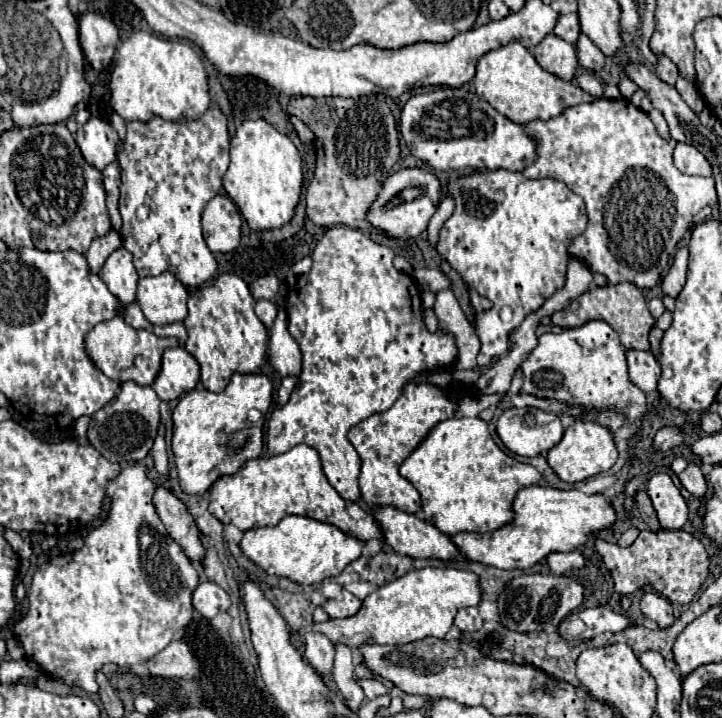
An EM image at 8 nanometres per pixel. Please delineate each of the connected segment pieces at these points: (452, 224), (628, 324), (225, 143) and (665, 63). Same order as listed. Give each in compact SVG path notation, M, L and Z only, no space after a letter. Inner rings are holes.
M496 169L496 171L484 171L484 173L466 173L466 175L456 175L450 183L448 183L448 191L454 195L456 199L456 209L452 213L452 217L444 223L444 227L440 229L440 239L438 239L438 253L442 259L446 259L460 275L462 279L472 287L476 289L482 297L490 299L494 303L494 307L510 307L512 309L512 315L514 315L514 321L516 325L510 325L510 329L518 327L532 311L536 311L548 297L552 297L562 285L564 285L564 279L566 279L566 265L570 261L570 255L568 255L568 245L570 241L580 235L586 225L588 225L588 215L586 215L586 207L584 207L584 201L572 193L564 183L556 181L556 179L526 179L522 173L514 173L514 171L506 171L506 169Z
M620 283L620 285L594 287L588 293L574 299L566 309L552 315L552 323L558 327L564 327L564 329L574 329L574 327L580 327L580 325L594 321L594 319L606 321L610 327L614 327L620 333L620 341L626 349L636 349L636 351L648 351L650 349L648 335L650 335L650 329L654 327L656 319L650 315L648 303L636 285Z
M210 107L198 121L164 121L154 117L148 123L130 121L126 133L126 141L122 151L118 153L118 163L122 171L122 185L120 185L120 215L122 215L122 243L134 257L134 267L140 277L160 275L164 271L172 271L180 283L186 287L200 287L208 279L216 275L218 263L208 249L202 227L200 215L206 203L218 195L222 189L222 177L228 169L230 155L230 137L226 131L226 117L218 107Z
M656 55L656 57L658 57L658 63L654 65L656 75L660 75L660 79L664 79L664 83L674 85L676 79L678 79L676 63L672 63L672 59L668 59L666 55Z

